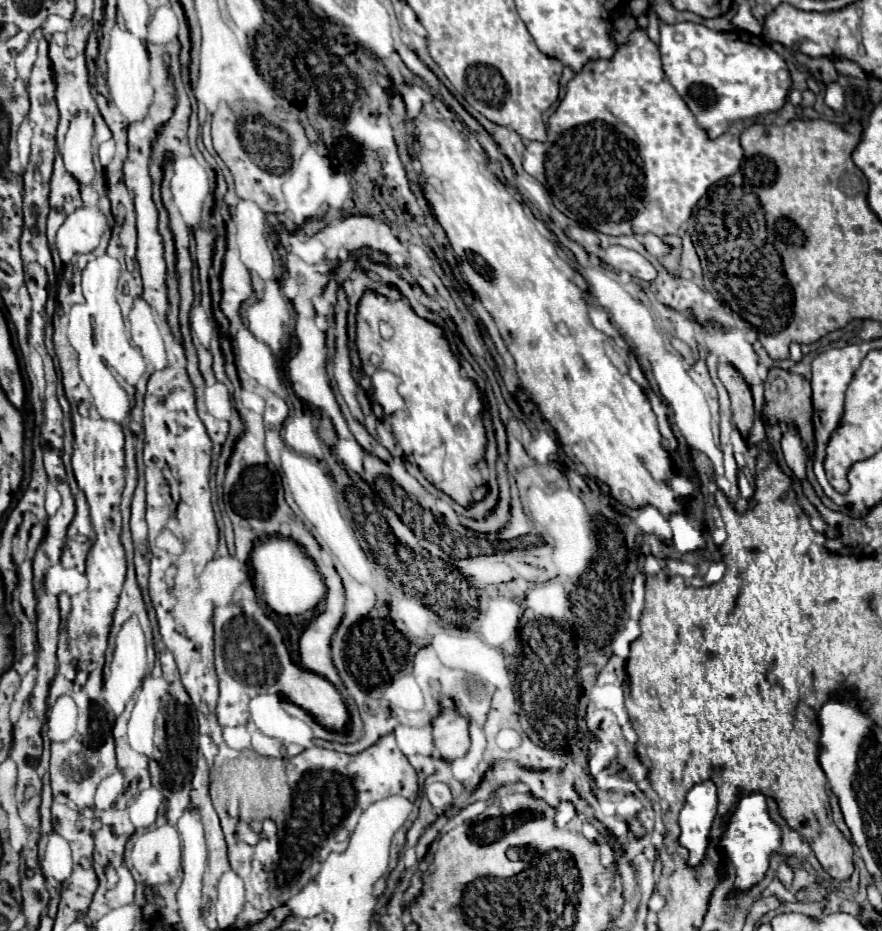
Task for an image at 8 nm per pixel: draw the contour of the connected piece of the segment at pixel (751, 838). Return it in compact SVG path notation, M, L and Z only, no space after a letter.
M752 792L742 796L719 842L719 848L724 852L726 860L734 866L734 890L730 894L732 898L738 898L740 894L748 892L750 888L754 888L764 880L770 868L770 860L774 852L780 848L780 844L782 844L782 832L780 826L770 816L768 798L762 792Z

